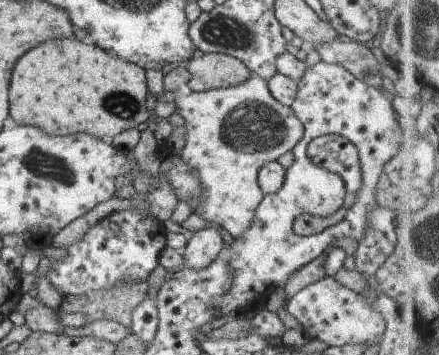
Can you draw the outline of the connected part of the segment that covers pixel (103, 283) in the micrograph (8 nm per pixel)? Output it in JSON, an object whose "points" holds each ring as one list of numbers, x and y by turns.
{"points":[[130,210,112,212,93,226,81,241,66,247,68,255,62,261,51,260,47,278,64,298,67,295,79,298,80,294,112,287,116,282,128,285,124,283,126,279,146,281,159,265,159,255,167,245,165,235,163,224,152,217]]}

